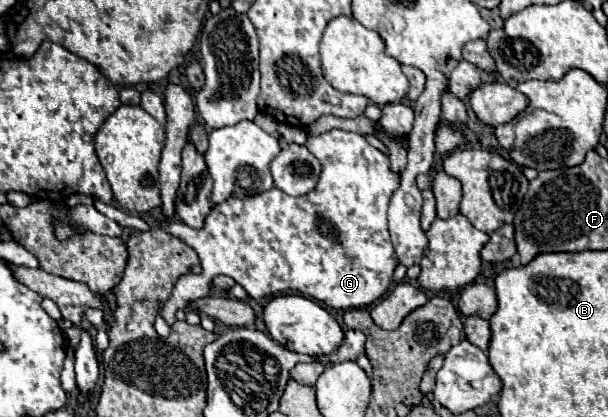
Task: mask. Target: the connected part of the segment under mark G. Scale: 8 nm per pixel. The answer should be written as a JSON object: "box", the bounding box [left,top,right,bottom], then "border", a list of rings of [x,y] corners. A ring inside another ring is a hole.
{"box":[160,130,400,326],"border":[[[330,130],[320,136],[308,136],[306,148],[320,160],[322,174],[318,186],[308,192],[306,196],[292,198],[286,192],[272,188],[260,194],[252,194],[246,198],[228,198],[222,204],[216,204],[212,212],[206,216],[202,228],[190,228],[180,220],[160,220],[160,226],[192,246],[202,262],[202,274],[182,276],[172,296],[160,308],[160,316],[172,326],[174,312],[184,308],[188,302],[208,296],[212,278],[218,274],[226,274],[234,278],[252,298],[276,296],[286,292],[300,292],[306,298],[314,298],[328,308],[348,310],[348,308],[362,308],[376,302],[390,286],[392,272],[398,264],[394,246],[390,242],[388,232],[388,202],[394,190],[400,184],[400,174],[390,172],[390,160],[384,152],[370,146],[360,134],[344,132],[344,130]]]}

